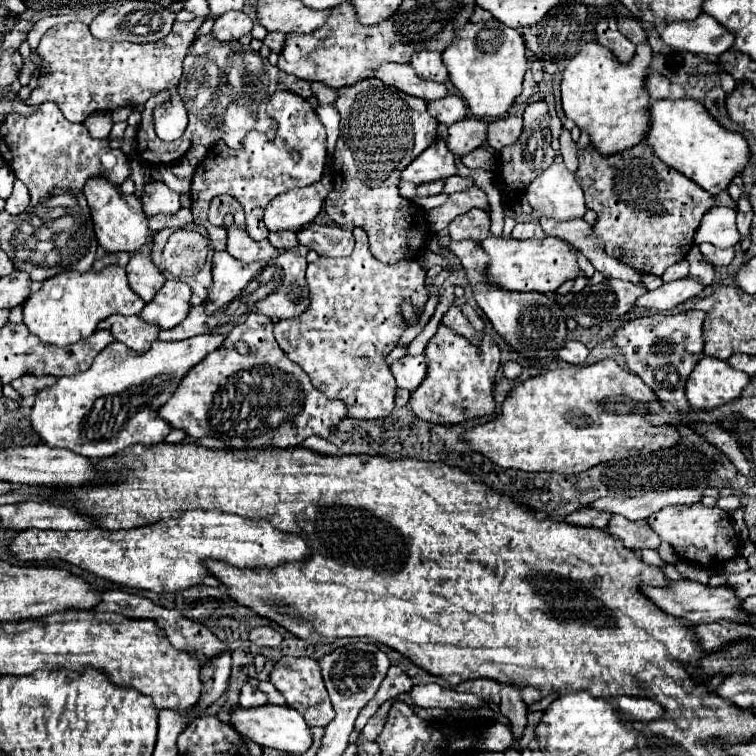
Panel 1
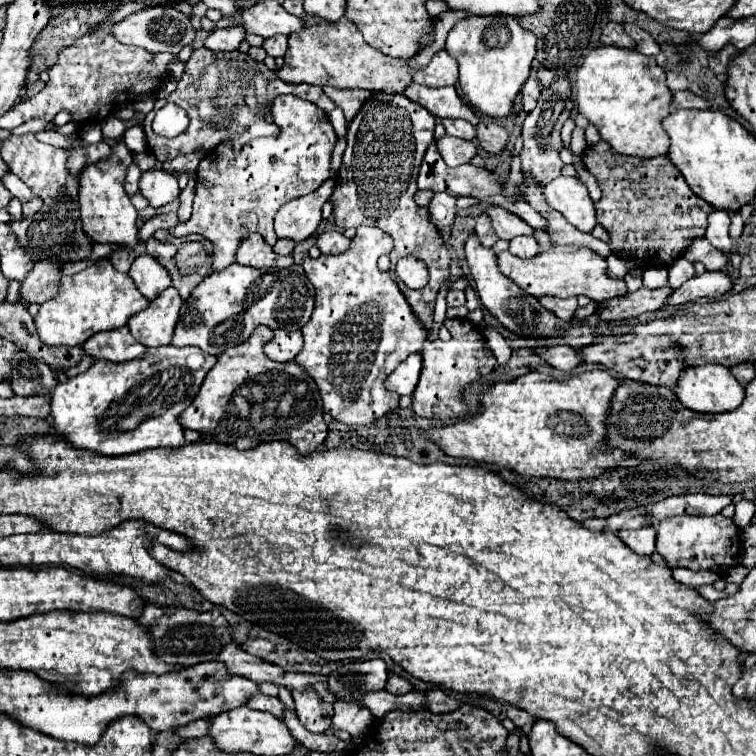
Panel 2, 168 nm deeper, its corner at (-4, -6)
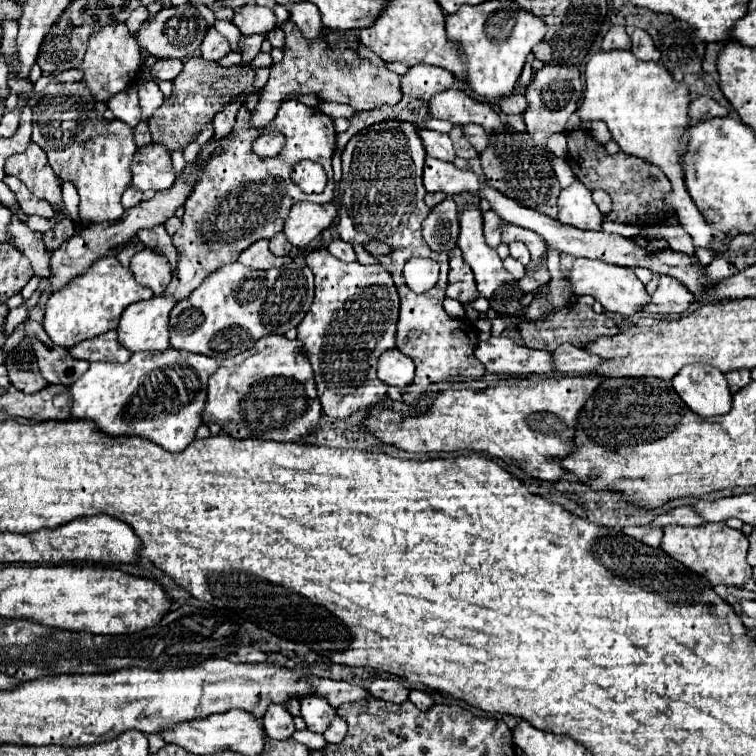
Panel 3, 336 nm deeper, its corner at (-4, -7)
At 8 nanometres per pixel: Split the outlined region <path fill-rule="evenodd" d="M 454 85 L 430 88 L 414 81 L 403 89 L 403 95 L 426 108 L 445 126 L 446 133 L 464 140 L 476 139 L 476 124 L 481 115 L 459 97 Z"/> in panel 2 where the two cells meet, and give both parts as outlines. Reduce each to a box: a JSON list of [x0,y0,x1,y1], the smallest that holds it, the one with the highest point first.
[[403,81,482,125],[440,118,476,140]]

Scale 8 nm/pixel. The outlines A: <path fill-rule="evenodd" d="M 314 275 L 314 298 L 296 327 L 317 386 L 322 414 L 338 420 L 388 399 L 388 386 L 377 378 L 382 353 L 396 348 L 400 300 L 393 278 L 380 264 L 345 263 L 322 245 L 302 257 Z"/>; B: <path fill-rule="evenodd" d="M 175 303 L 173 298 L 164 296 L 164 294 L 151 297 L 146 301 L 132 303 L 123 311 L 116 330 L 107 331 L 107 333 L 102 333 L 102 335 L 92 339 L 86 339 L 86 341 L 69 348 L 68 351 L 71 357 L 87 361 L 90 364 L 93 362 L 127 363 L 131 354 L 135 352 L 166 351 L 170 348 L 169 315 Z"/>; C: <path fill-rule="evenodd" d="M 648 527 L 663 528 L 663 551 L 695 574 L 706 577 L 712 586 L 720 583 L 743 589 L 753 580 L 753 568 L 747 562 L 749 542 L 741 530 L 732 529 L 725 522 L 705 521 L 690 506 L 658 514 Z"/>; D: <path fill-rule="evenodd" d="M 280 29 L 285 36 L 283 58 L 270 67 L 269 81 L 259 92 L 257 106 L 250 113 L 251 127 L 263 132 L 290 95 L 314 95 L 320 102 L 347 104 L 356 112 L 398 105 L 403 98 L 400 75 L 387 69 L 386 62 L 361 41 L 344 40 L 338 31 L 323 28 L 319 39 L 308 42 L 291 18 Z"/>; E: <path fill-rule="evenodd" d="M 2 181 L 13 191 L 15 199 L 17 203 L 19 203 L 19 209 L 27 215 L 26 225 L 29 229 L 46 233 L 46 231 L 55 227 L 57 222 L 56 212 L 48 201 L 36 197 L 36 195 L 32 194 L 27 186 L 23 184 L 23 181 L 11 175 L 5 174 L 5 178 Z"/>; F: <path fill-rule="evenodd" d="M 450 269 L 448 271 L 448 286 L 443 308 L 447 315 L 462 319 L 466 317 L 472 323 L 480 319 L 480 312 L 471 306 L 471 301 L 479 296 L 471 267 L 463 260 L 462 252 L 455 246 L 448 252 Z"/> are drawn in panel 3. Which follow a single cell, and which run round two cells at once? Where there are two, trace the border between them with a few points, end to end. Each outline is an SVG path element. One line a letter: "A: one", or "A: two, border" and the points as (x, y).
A: one
B: two, border (116, 330), (116, 338), (132, 353)
C: two, border (707, 522), (697, 526), (667, 524), (663, 528)
D: one
E: two, border (27, 216), (41, 216), (55, 217)
F: two, border (446, 297), (458, 300), (462, 305), (465, 316)

